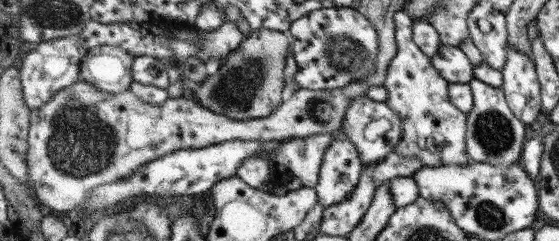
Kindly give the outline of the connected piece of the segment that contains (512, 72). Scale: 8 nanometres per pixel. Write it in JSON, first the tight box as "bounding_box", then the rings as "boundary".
{"bounding_box":[500,49,541,126],"boundary":[[[506,49],[500,74],[501,91],[510,112],[524,125],[535,126],[541,118],[541,99],[532,61],[520,51]]]}

